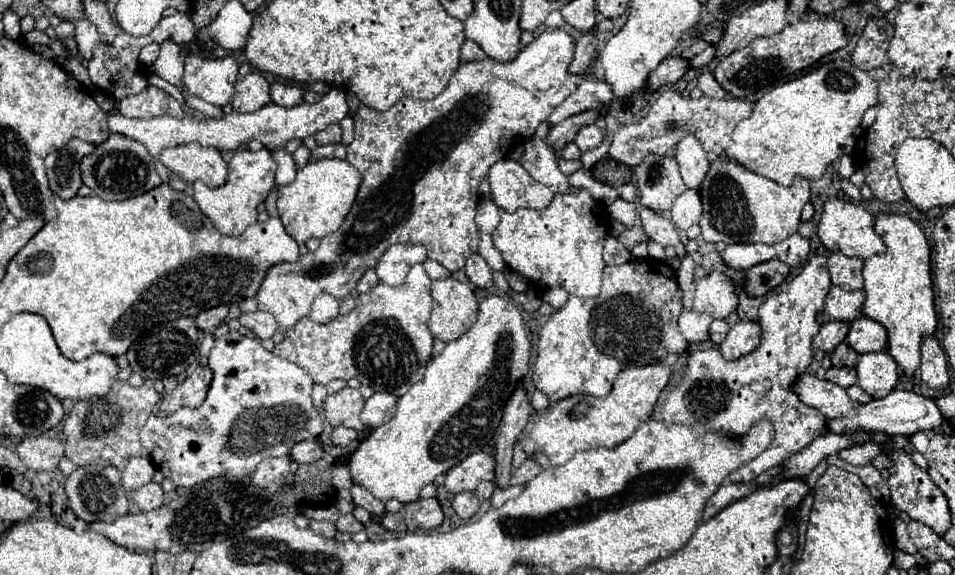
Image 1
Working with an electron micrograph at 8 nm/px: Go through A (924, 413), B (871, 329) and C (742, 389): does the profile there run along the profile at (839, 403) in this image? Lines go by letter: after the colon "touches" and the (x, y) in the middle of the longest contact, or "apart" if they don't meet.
A: touches (852, 409)
B: apart
C: touches (802, 401)

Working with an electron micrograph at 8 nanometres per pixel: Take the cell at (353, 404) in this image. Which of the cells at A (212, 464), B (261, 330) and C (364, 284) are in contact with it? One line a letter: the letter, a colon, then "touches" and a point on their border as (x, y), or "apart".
A: touches (325, 418)
B: apart
C: apart

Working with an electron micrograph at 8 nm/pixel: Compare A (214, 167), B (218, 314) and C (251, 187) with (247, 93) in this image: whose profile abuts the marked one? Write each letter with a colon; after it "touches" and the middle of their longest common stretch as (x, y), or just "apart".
A: apart
B: apart
C: apart

